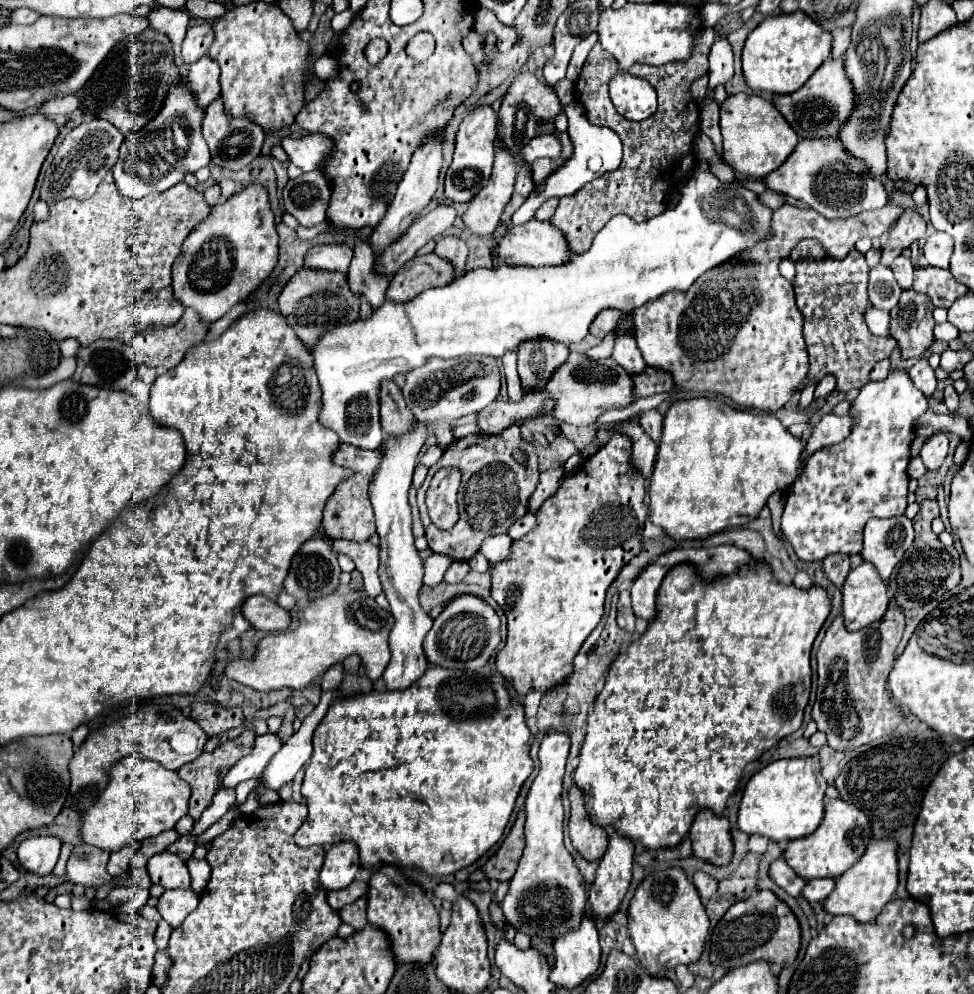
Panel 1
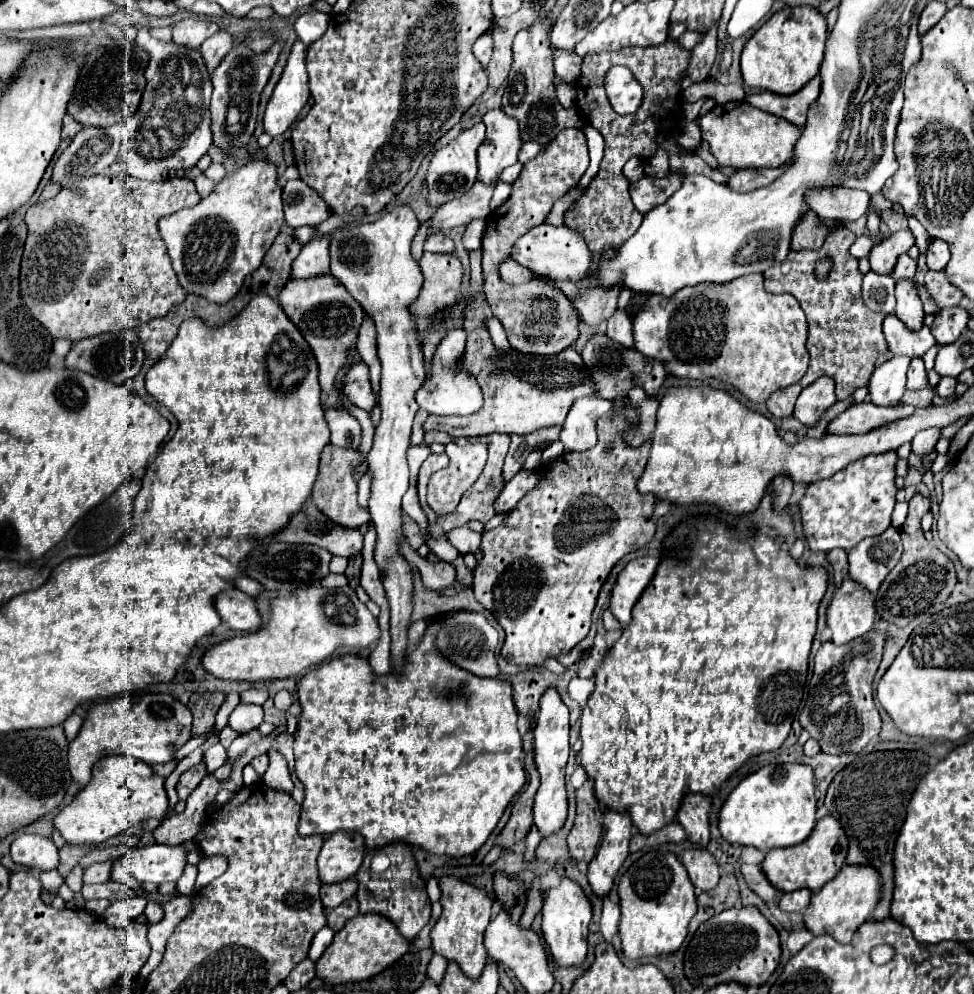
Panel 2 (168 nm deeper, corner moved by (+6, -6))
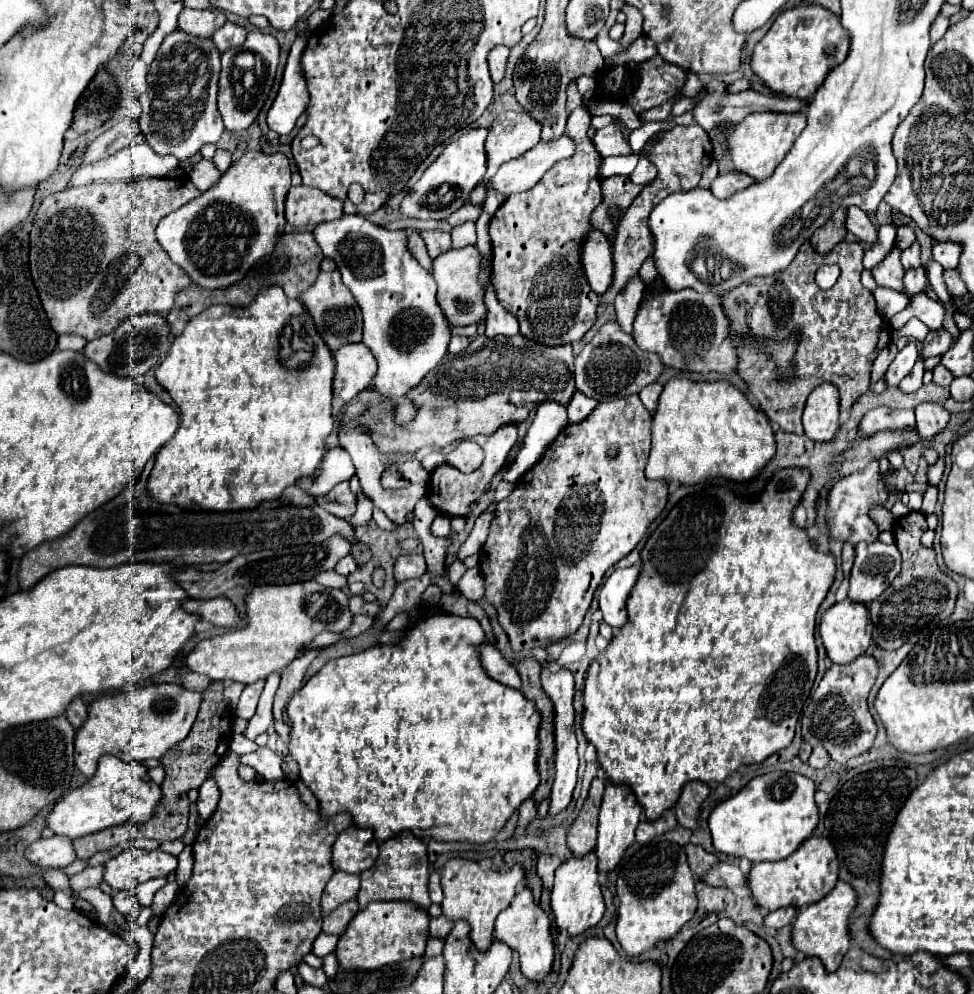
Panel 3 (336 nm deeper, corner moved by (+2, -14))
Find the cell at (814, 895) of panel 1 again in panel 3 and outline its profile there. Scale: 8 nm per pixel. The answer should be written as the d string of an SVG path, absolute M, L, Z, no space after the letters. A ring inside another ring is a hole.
M792 906L780 908L780 910L776 910L776 912L768 912L768 914L764 916L764 926L774 928L774 930L780 930L780 928L788 926L794 916L796 916L796 908L792 908Z

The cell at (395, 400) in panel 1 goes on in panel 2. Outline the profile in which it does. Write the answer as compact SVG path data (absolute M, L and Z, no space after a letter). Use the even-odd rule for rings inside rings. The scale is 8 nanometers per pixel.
M358 362L356 366L352 366L348 370L344 392L350 396L350 400L358 408L362 408L366 412L372 412L372 408L376 406L376 394L374 394L372 384L370 384L368 366L364 362Z

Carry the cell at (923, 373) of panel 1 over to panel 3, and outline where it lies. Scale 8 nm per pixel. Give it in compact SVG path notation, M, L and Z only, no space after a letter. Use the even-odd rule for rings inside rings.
M918 360L914 364L914 368L910 370L910 374L902 378L902 382L900 382L898 388L902 392L914 392L914 390L918 390L922 386L922 374L924 374L924 364L922 364L922 360Z

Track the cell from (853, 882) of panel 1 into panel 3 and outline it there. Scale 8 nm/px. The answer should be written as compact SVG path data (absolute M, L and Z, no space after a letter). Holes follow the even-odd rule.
M838 882L838 886L834 886L834 890L830 890L822 900L798 912L800 916L796 916L796 922L792 926L792 946L804 956L820 958L826 970L836 970L850 948L848 916L854 910L854 906L856 906L856 894L852 886L848 886L846 882Z

